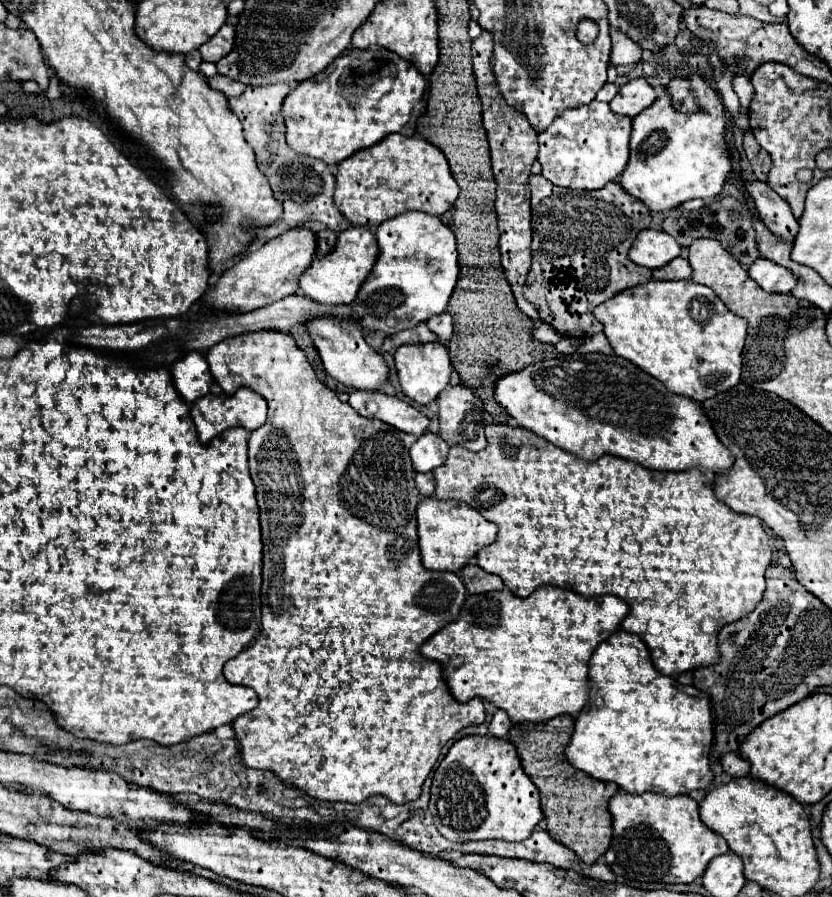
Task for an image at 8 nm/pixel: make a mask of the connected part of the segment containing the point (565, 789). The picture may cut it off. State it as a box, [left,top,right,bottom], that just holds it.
[509,715,619,865]

